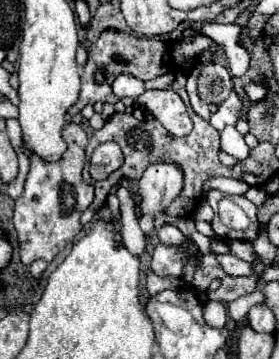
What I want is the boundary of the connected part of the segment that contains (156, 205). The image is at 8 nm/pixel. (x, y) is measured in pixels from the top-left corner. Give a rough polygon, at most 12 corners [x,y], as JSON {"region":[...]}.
{"region":[[150,165],[138,181],[140,229],[182,191],[182,169]]}

